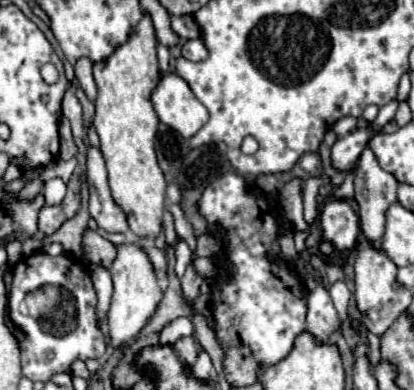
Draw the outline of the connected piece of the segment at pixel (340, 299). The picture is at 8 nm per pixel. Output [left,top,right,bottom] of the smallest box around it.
[330,281,350,323]

